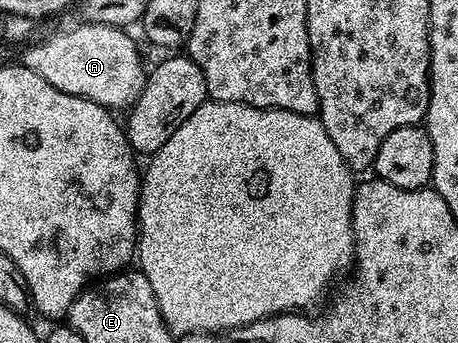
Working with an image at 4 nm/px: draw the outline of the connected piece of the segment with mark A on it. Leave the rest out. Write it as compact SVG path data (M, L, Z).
M77 23L74 29L53 33L27 46L19 61L35 75L43 75L51 87L67 91L67 95L91 99L91 103L99 103L110 111L125 111L136 103L147 74L136 43L125 33L128 32L124 28L115 25Z

